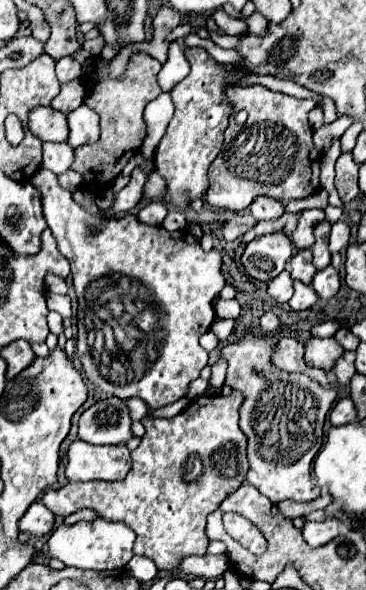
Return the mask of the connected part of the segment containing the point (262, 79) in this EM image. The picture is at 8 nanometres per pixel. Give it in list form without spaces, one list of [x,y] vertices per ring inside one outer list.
[[[249,74],[248,77],[244,77],[244,79],[241,81],[241,85],[243,86],[253,84],[263,85],[272,91],[282,92],[297,99],[312,99],[315,101],[316,106],[318,106],[319,103],[320,97],[318,94],[298,85],[291,80],[279,80],[270,75]]]

